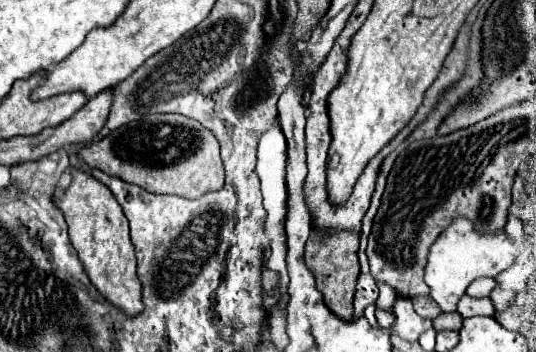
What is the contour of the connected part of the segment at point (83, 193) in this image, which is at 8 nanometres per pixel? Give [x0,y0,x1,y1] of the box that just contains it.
[52,167,144,315]

